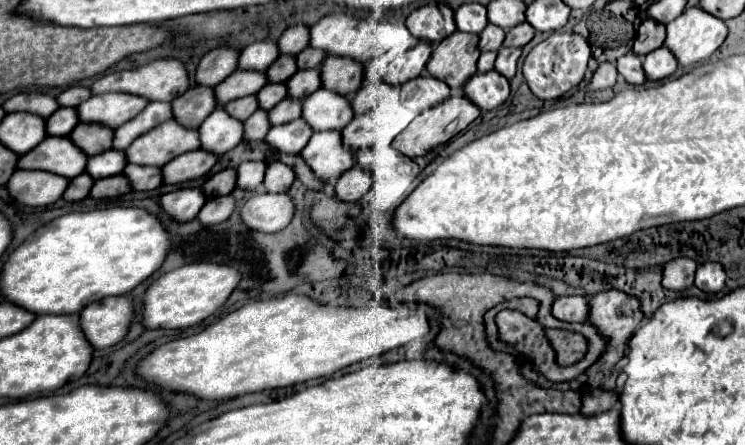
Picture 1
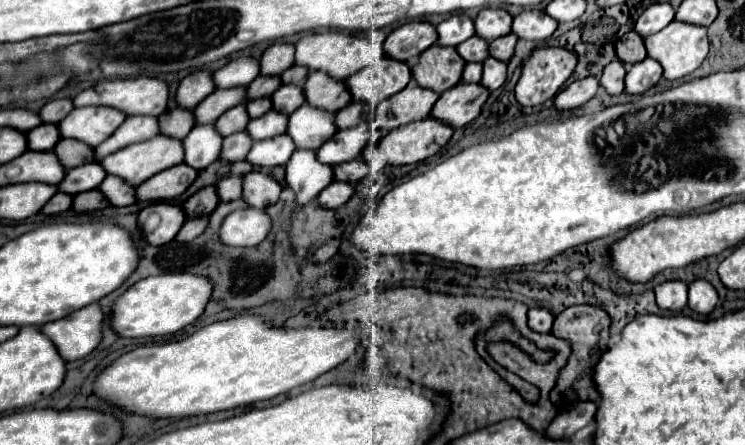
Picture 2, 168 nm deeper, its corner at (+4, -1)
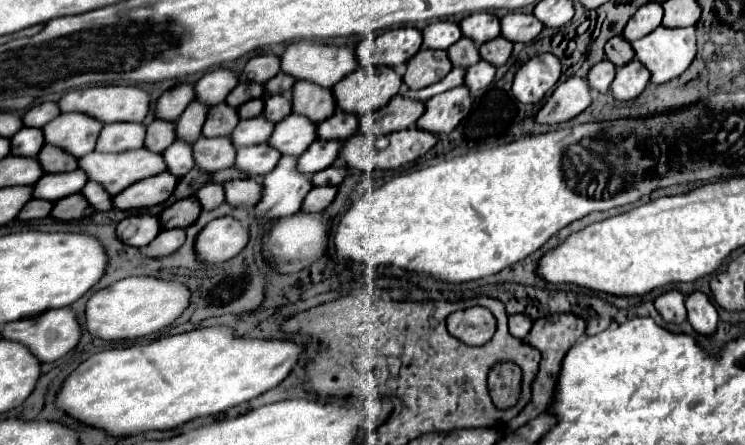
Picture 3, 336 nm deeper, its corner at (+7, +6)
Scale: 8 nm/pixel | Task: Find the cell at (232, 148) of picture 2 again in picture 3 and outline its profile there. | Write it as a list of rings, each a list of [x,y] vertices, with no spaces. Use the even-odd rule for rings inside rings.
[[[199,137],[199,141],[193,143],[195,163],[207,173],[231,167],[235,163],[235,153],[237,149],[235,145],[231,145],[229,137],[213,137],[213,139]]]

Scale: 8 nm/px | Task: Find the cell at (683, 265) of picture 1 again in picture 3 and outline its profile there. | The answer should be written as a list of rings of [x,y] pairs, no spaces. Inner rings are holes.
[[[669,289],[655,299],[655,309],[667,323],[681,323],[685,319],[685,297],[677,289]]]

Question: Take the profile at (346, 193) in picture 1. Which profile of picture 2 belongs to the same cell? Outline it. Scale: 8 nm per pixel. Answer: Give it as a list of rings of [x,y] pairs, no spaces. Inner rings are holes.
[[[334,180],[330,186],[326,186],[326,188],[318,194],[316,200],[318,200],[318,204],[320,204],[322,208],[334,210],[334,208],[340,208],[342,204],[346,204],[352,194],[354,194],[354,188],[352,188],[350,184],[342,184],[342,182]]]

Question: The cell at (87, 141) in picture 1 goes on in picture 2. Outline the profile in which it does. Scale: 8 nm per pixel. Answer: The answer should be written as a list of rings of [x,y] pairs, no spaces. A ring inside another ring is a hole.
[[[60,140],[54,146],[54,154],[66,170],[94,162],[94,150],[78,140]]]

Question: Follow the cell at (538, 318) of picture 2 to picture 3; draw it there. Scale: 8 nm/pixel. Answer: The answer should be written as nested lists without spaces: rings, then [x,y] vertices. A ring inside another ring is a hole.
[[[515,313],[509,317],[509,331],[513,337],[519,337],[519,339],[527,337],[527,333],[531,331],[531,325],[533,325],[533,321],[525,313]]]

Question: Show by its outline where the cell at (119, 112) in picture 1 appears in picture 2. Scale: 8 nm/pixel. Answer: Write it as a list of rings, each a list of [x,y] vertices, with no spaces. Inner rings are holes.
[[[104,106],[74,108],[62,122],[58,122],[58,132],[60,138],[74,138],[96,148],[124,120],[126,116],[122,116],[122,112],[114,108],[104,108]]]

